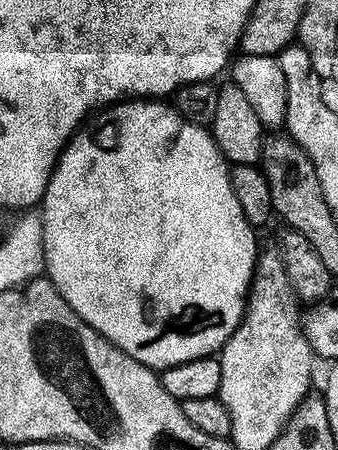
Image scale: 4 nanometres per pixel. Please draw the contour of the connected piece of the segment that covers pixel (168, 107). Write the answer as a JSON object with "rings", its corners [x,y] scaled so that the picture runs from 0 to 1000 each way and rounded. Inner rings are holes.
{"rings":[[[393,218],[311,238],[293,256],[263,264],[204,311],[166,358],[166,376],[154,380],[154,393],[130,424],[124,478],[130,604],[139,620],[151,622],[183,662],[207,671],[219,698],[231,698],[290,742],[302,742],[328,764],[385,787],[385,796],[420,804],[435,818],[482,822],[648,784],[719,711],[763,589],[757,524],[746,518],[754,513],[716,476],[704,440],[692,440],[678,367],[624,291],[538,262],[538,253],[506,229],[473,218]]]}

